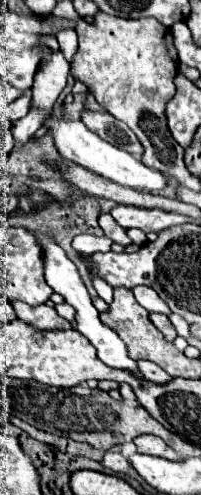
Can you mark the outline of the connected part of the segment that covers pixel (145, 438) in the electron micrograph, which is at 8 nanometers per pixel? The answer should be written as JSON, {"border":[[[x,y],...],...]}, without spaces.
{"border":[[[142,435],[134,439],[134,445],[138,449],[138,453],[146,453],[146,455],[156,455],[156,457],[164,457],[170,461],[184,461],[174,449],[170,449],[164,441],[160,441],[154,435]]]}

